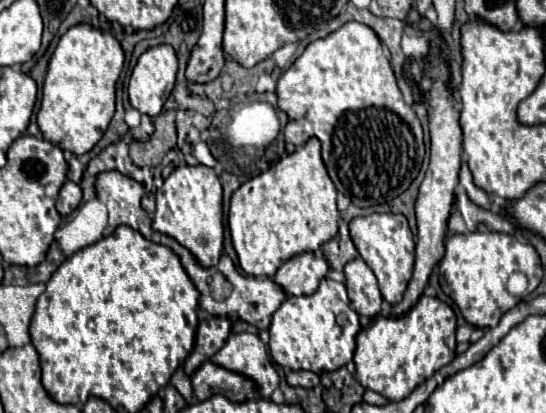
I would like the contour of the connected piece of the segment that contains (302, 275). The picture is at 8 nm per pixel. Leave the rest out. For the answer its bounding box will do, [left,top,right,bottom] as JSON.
[275,254,329,296]

